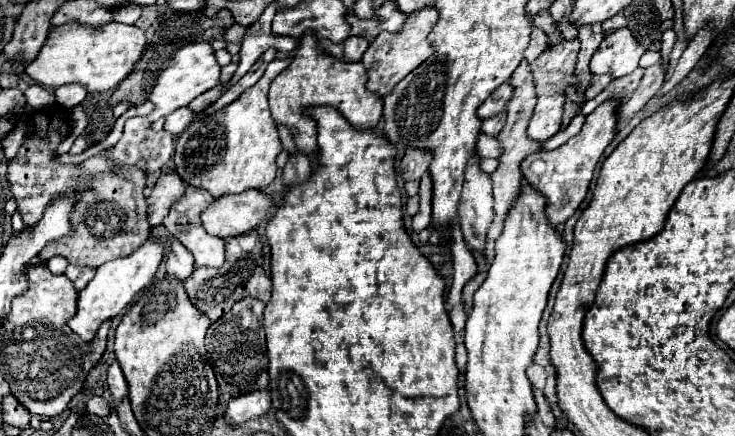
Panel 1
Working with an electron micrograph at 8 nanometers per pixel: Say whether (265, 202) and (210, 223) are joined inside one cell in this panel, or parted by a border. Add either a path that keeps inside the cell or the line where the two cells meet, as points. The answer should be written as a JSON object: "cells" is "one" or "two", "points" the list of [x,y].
{"cells":"one","points":[[238,217]]}

